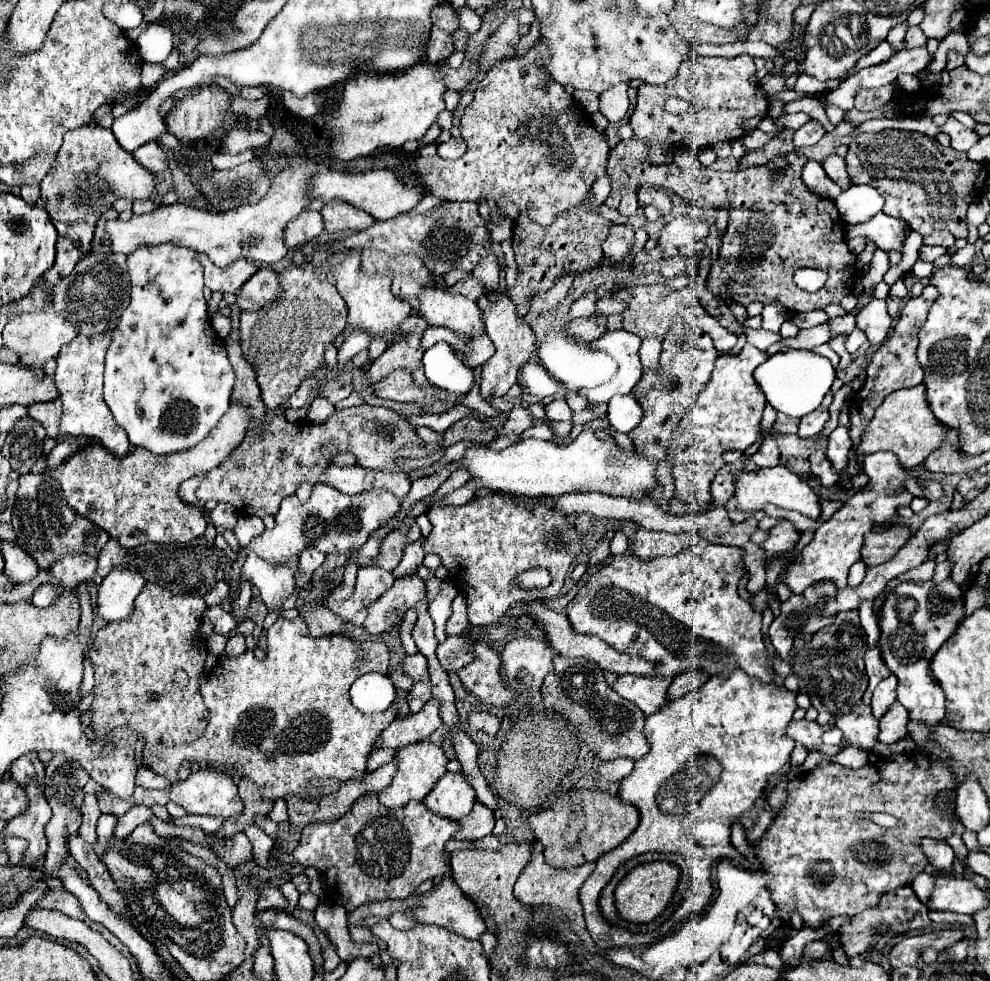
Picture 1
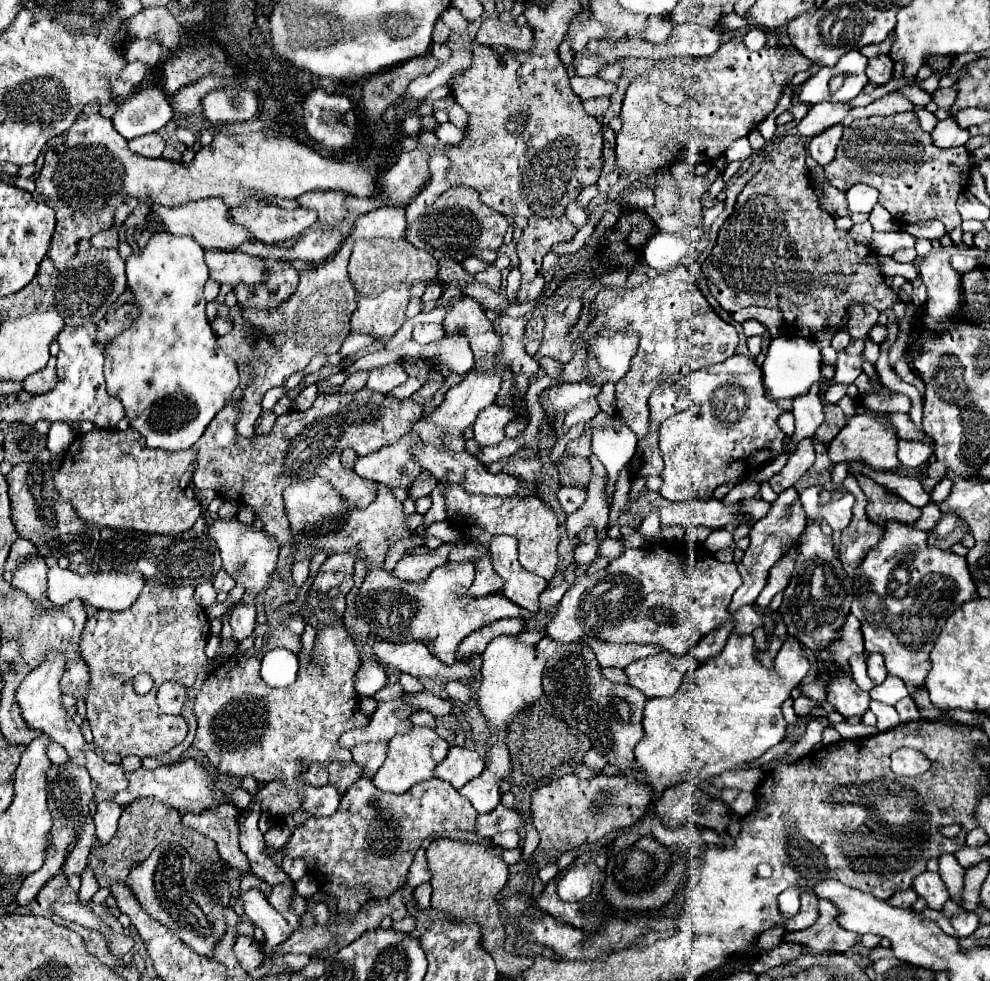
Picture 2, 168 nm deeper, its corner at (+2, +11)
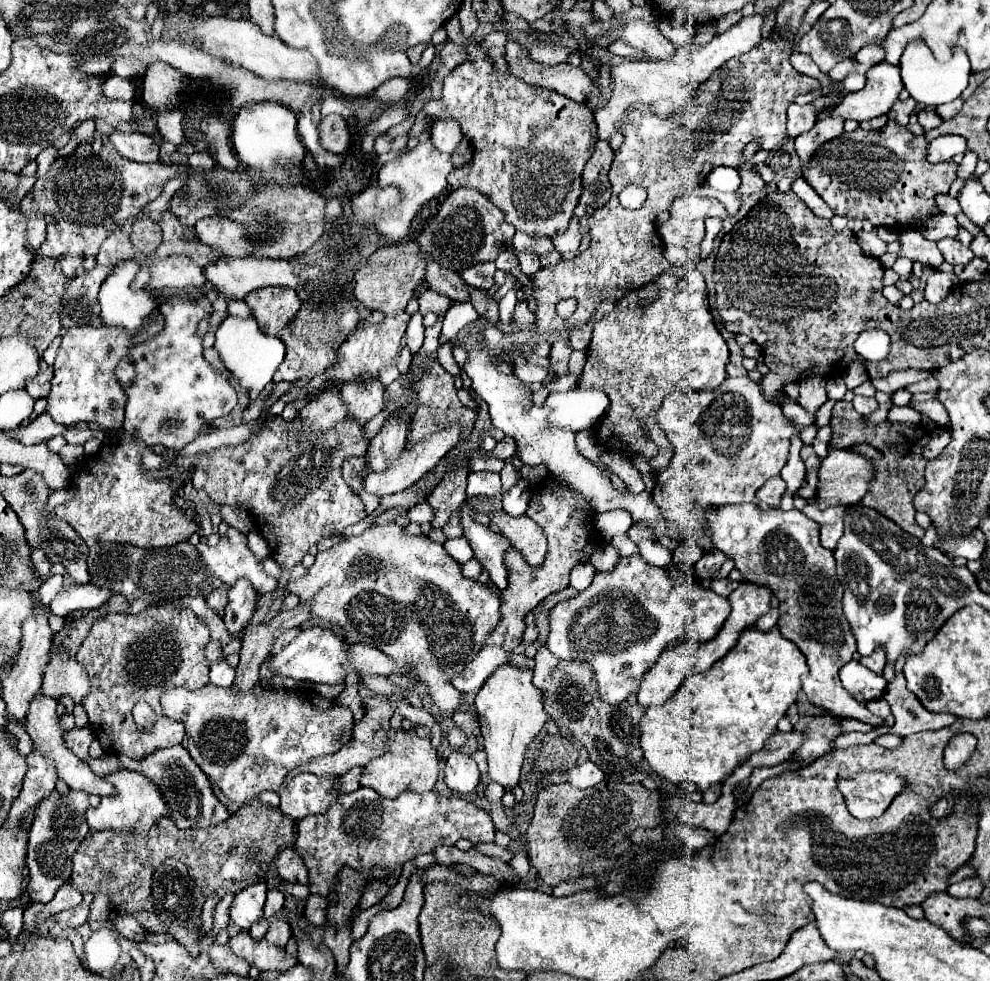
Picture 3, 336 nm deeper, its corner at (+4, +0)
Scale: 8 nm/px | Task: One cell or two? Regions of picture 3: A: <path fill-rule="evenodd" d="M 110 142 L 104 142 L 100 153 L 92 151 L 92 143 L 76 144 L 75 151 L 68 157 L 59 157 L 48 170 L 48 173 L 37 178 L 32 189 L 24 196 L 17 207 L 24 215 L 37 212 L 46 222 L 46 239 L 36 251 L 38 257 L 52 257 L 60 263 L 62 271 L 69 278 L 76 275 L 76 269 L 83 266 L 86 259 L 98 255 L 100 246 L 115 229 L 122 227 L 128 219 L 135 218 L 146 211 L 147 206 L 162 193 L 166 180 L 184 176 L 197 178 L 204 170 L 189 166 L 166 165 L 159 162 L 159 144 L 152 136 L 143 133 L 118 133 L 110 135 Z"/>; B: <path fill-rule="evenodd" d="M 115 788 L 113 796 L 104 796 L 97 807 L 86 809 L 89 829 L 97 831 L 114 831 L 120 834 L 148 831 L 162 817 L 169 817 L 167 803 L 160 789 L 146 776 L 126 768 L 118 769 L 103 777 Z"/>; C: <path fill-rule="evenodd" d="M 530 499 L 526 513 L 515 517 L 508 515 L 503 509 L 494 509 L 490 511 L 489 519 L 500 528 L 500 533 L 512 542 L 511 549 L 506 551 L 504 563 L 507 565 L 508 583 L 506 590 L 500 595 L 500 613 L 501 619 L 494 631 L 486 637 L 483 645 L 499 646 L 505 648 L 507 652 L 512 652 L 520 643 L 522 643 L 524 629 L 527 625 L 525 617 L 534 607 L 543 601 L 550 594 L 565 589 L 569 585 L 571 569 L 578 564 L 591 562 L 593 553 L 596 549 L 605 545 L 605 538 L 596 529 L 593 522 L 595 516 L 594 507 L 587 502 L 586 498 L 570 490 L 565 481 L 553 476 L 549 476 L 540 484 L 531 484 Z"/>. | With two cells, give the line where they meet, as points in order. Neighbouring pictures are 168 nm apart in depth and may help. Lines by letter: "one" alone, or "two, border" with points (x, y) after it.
A: two, border (110, 141), (113, 148), (123, 158), (139, 162), (158, 161)
B: one
C: two, border (525, 514), (542, 529), (546, 540), (544, 558), (539, 565), (533, 566), (513, 547)

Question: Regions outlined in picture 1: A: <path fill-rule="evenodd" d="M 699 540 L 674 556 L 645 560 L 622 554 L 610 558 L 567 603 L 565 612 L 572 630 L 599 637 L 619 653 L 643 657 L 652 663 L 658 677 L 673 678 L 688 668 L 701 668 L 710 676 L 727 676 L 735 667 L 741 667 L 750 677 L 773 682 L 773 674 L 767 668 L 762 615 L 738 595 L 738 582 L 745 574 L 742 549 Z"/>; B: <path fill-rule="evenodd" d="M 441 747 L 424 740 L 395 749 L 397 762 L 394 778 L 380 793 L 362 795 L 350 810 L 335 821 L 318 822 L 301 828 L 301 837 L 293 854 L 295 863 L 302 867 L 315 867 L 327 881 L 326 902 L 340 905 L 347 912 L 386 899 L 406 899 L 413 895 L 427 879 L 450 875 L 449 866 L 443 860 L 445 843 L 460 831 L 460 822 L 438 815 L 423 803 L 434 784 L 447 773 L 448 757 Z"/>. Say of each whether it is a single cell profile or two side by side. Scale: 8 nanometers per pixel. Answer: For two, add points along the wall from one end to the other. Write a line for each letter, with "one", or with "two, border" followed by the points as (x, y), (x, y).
A: one
B: two, border (377, 794), (378, 799), (384, 805), (393, 808), (402, 806), (409, 800), (422, 802)

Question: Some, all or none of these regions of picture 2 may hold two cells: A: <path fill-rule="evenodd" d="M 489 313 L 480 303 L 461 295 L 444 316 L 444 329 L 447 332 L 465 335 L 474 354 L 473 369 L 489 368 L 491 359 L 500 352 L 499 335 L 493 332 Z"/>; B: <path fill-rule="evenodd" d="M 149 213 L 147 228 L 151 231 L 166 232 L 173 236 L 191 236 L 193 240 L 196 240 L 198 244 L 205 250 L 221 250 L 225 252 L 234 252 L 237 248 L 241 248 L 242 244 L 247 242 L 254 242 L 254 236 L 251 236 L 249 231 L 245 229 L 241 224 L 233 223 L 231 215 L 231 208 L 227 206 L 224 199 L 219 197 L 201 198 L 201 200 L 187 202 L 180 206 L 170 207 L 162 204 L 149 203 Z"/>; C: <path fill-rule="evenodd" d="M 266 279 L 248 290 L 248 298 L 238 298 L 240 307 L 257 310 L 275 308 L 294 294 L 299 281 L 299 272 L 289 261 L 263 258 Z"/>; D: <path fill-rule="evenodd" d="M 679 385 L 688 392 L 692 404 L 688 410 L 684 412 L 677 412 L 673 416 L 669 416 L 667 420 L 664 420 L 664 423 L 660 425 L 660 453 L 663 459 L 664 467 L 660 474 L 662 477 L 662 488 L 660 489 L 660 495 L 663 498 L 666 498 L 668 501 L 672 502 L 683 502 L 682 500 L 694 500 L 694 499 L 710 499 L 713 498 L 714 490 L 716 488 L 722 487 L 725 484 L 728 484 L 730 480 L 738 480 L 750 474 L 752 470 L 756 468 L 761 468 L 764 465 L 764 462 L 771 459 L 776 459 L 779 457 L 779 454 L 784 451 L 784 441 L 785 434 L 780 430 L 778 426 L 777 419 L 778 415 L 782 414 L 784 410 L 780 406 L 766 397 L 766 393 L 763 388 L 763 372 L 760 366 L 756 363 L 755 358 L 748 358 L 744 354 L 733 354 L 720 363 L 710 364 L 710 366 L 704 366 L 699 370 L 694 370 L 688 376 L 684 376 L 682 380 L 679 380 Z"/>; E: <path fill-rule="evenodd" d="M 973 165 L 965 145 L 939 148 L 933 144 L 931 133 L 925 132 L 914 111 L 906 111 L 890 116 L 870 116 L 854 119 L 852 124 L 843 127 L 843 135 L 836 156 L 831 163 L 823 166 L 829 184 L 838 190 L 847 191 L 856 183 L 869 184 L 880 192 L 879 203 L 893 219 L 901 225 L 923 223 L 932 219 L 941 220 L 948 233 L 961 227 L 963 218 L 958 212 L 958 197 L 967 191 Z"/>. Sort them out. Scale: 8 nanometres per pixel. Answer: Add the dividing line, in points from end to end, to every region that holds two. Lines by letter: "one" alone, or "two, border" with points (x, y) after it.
A: one
B: one
C: one
D: one
E: one

